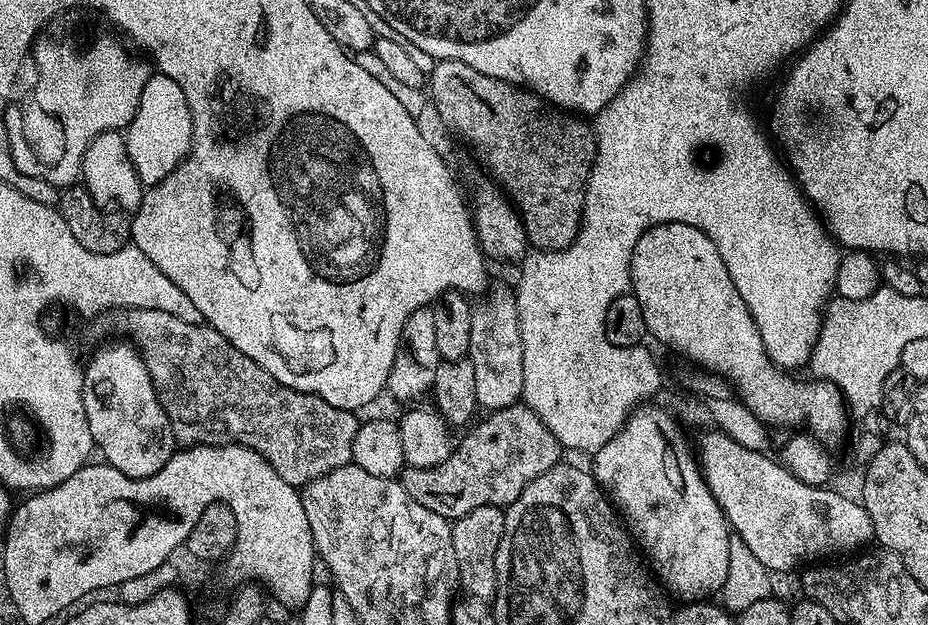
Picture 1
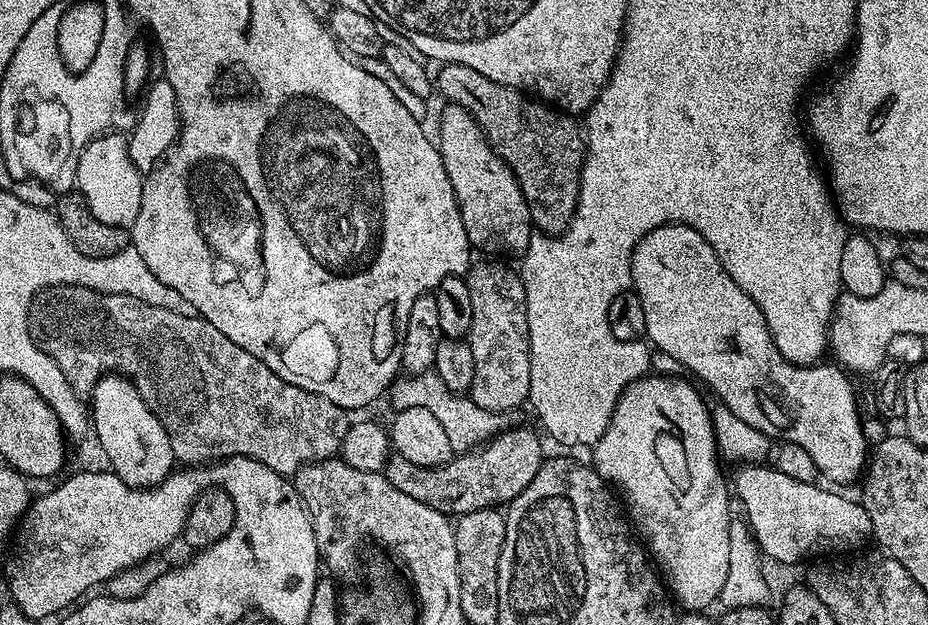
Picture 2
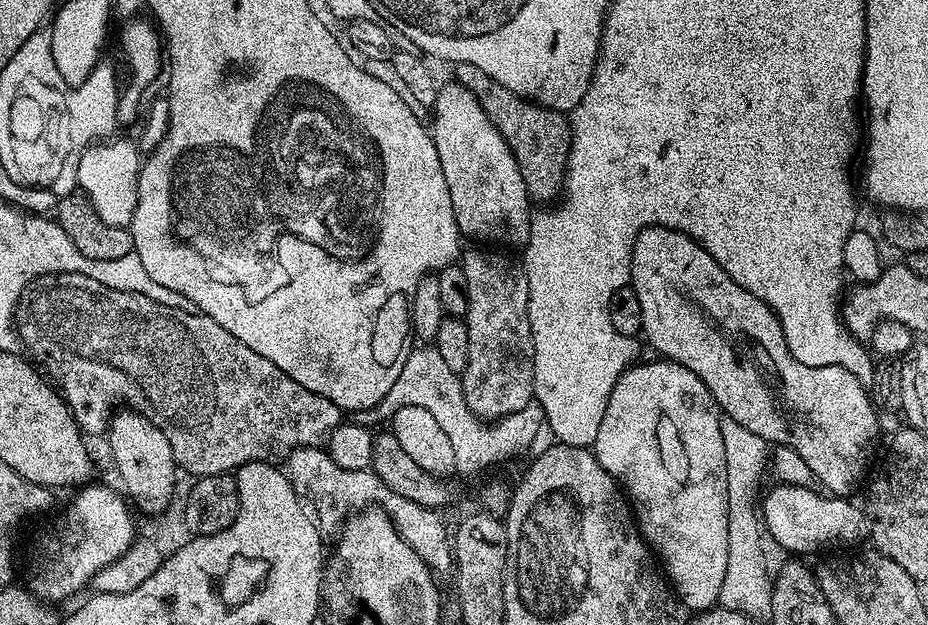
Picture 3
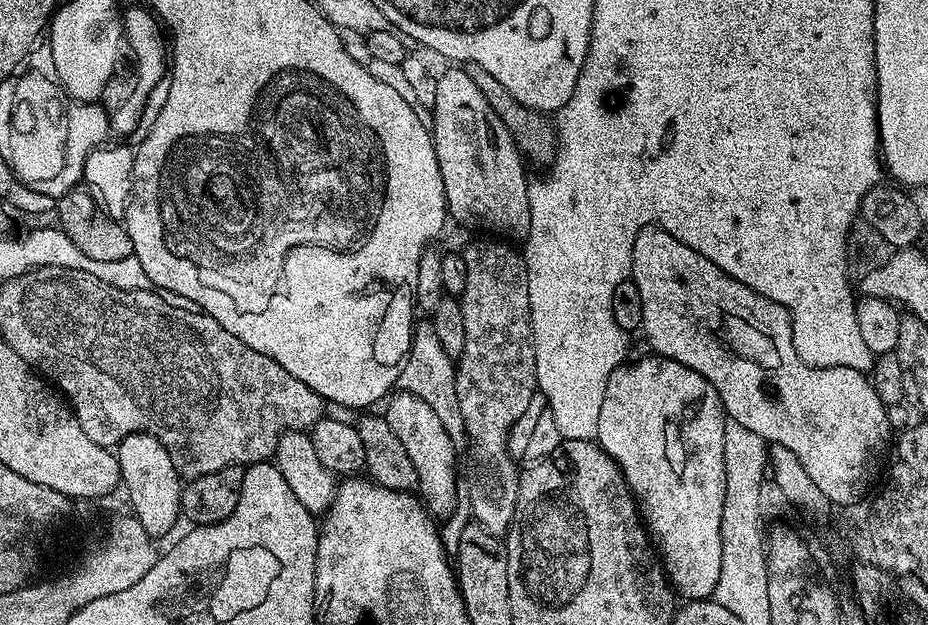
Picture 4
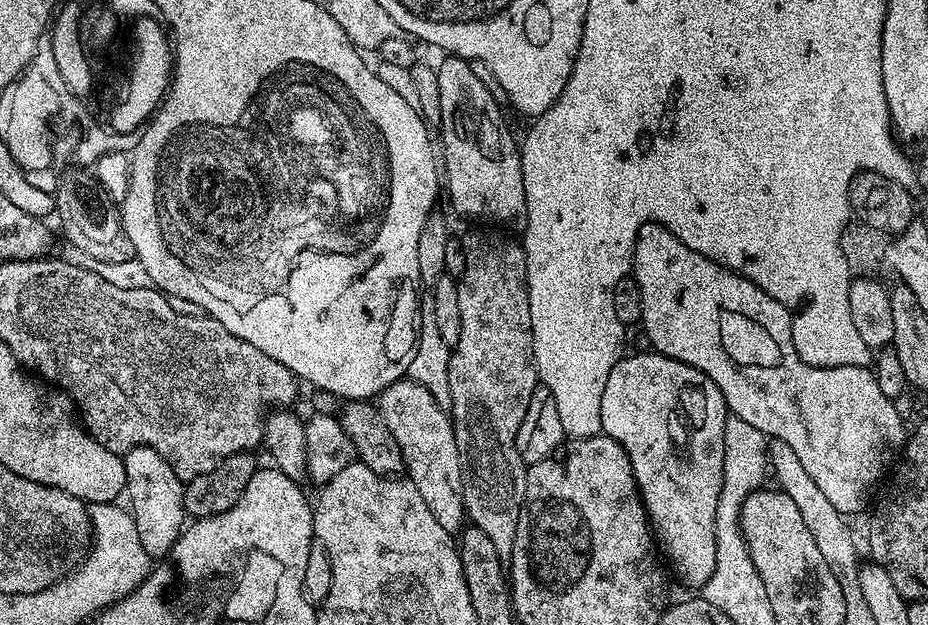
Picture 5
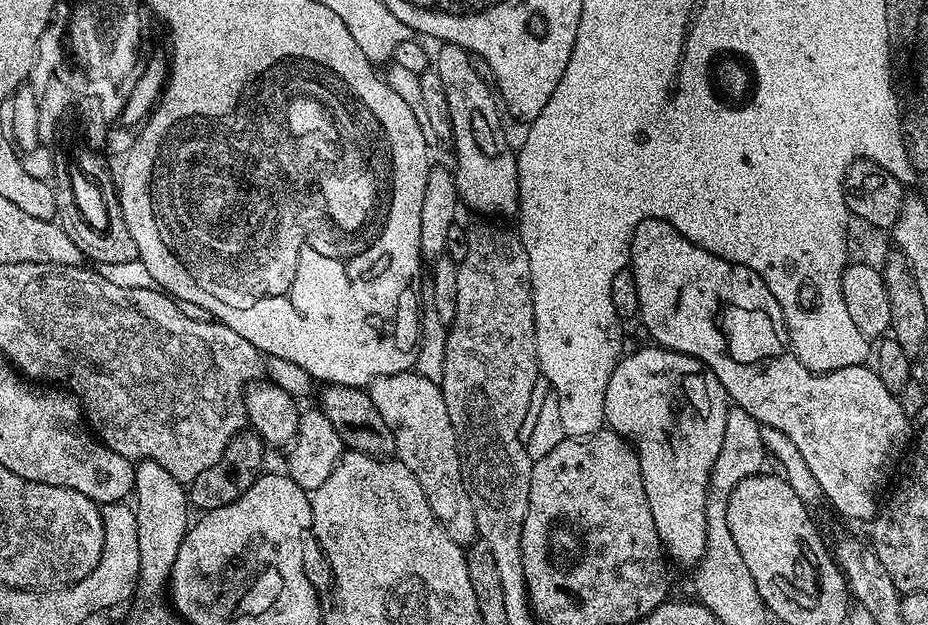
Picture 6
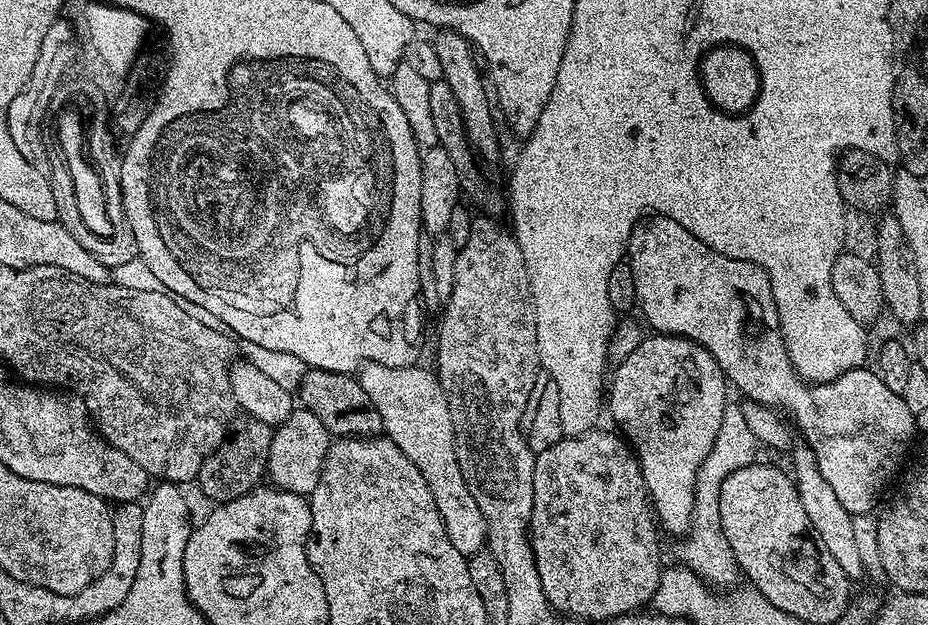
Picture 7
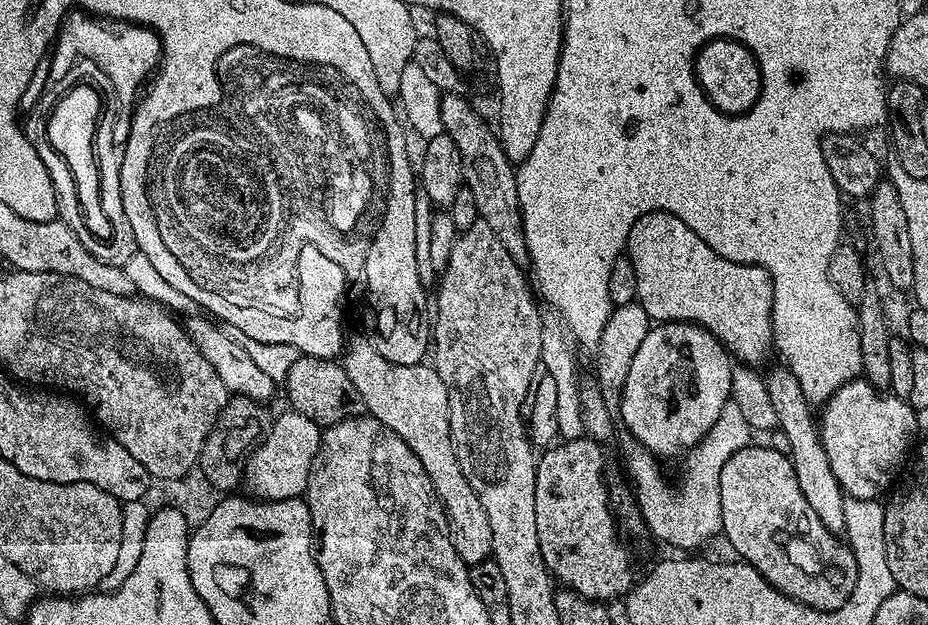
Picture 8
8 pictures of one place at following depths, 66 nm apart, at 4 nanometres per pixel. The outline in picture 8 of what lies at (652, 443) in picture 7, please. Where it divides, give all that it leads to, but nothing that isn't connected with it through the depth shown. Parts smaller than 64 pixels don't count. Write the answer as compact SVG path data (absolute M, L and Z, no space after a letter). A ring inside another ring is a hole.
M657 323L649 327L646 338L642 338L642 346L634 354L634 362L630 362L630 370L624 376L624 385L620 395L618 420L638 443L647 448L657 458L663 456L683 457L692 451L696 444L718 422L718 414L722 414L722 406L730 399L731 372L734 367L733 357L727 348L712 334L696 324Z

